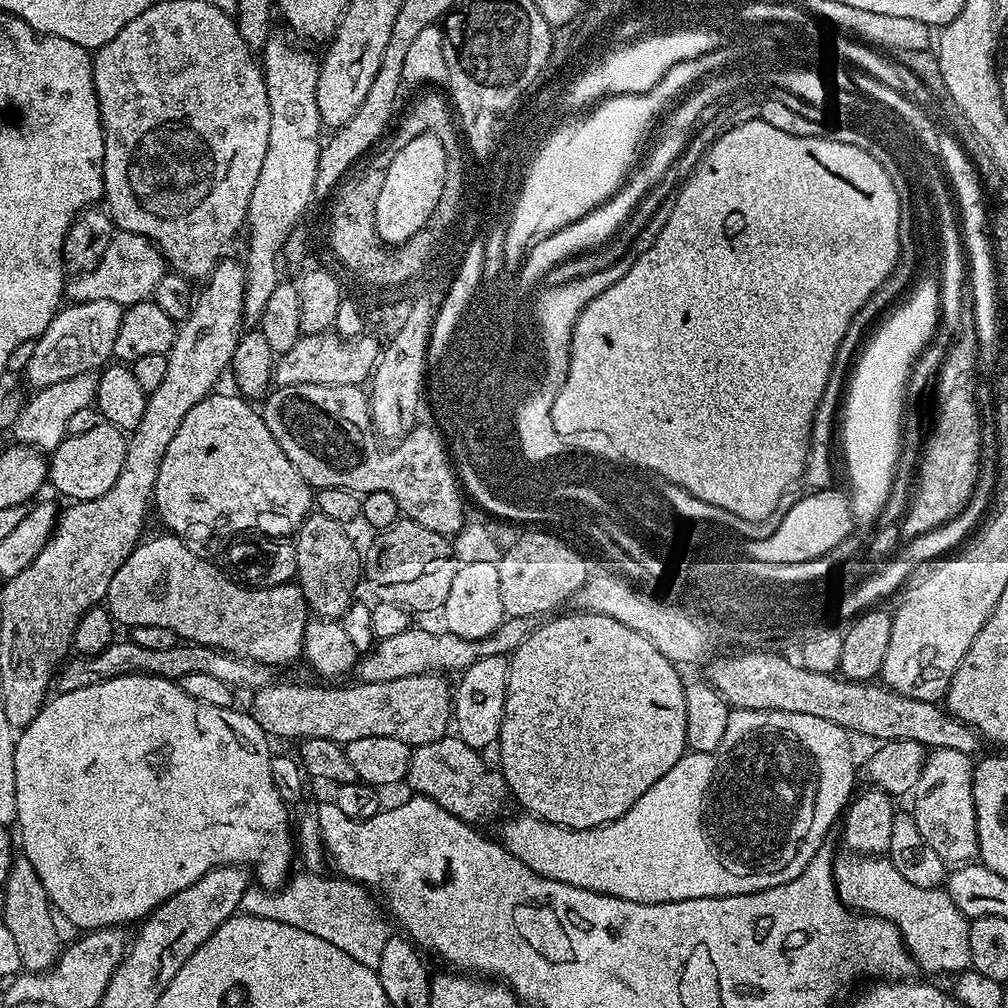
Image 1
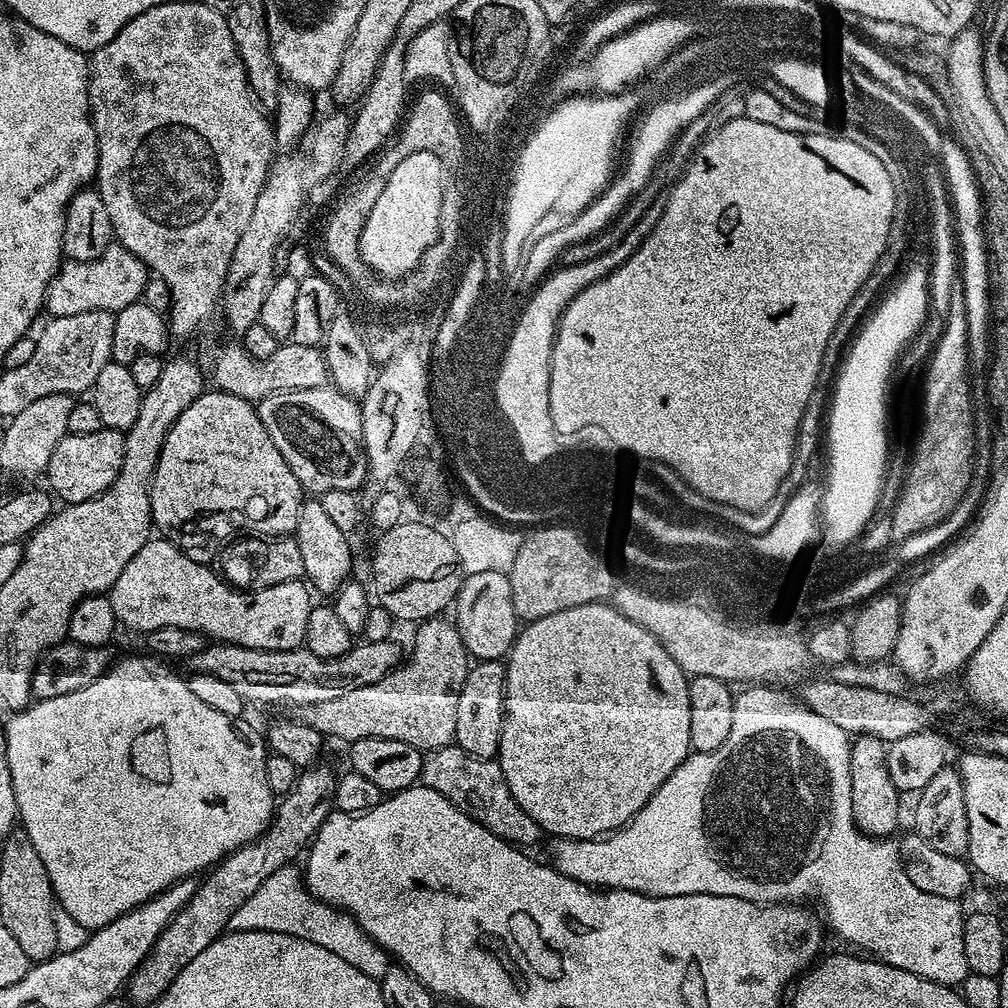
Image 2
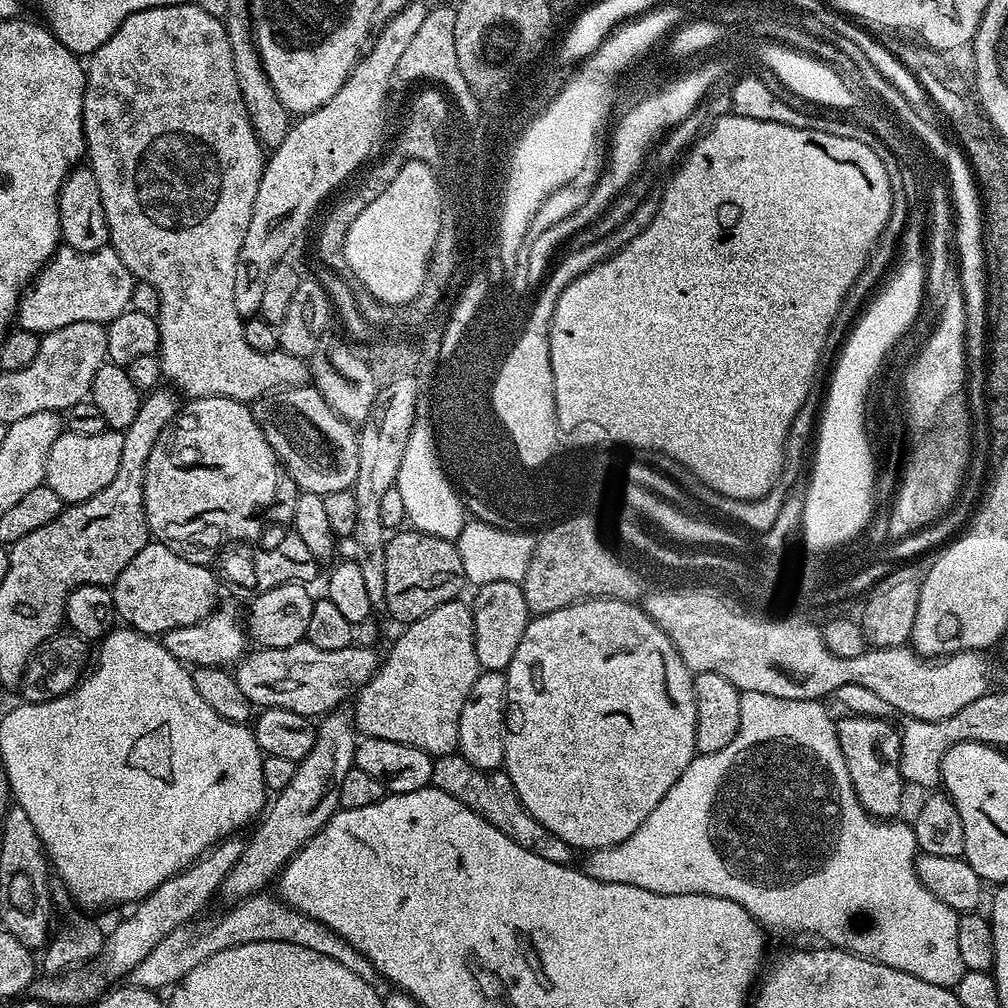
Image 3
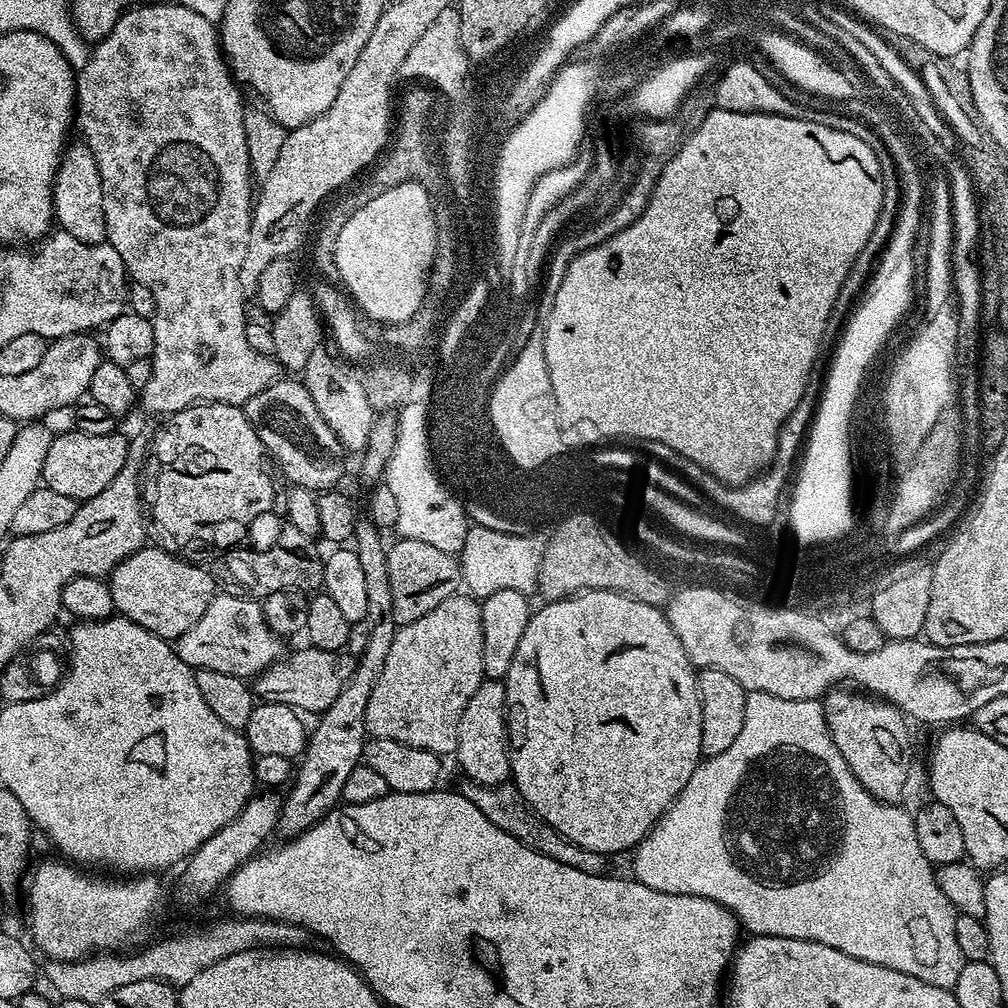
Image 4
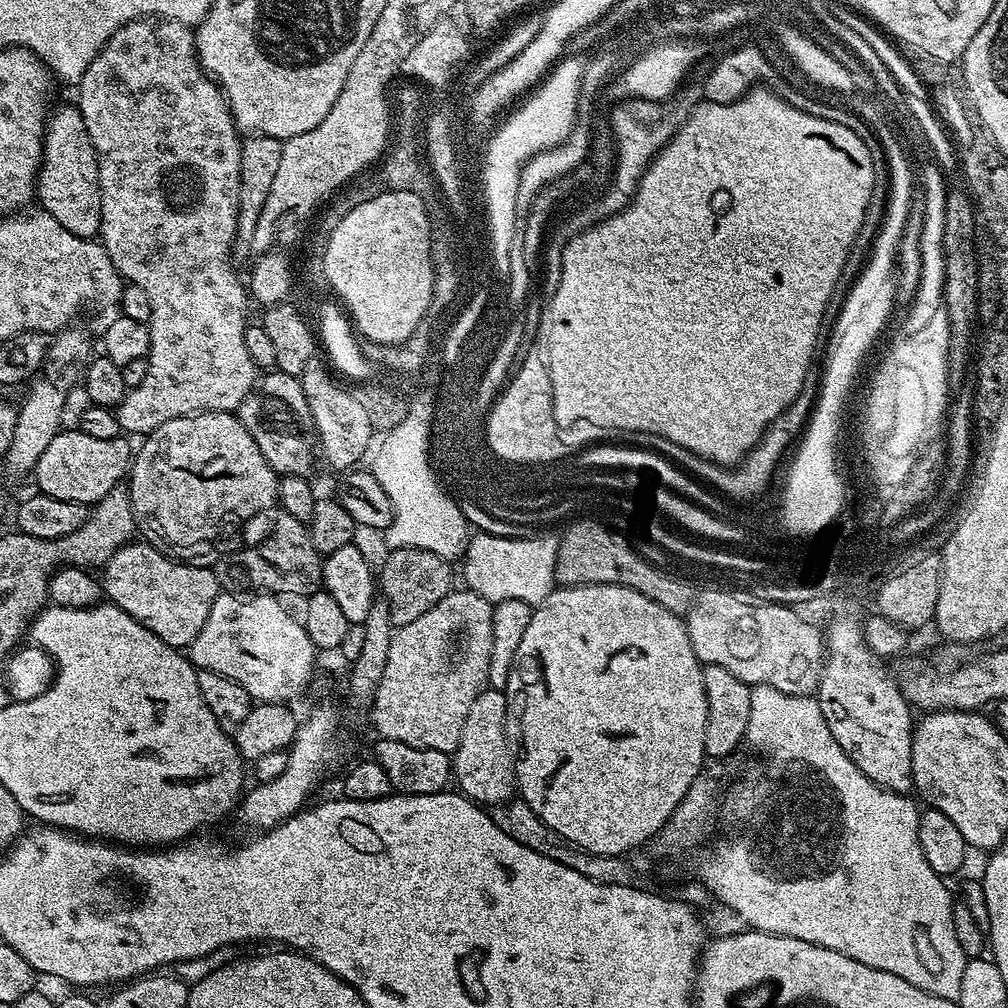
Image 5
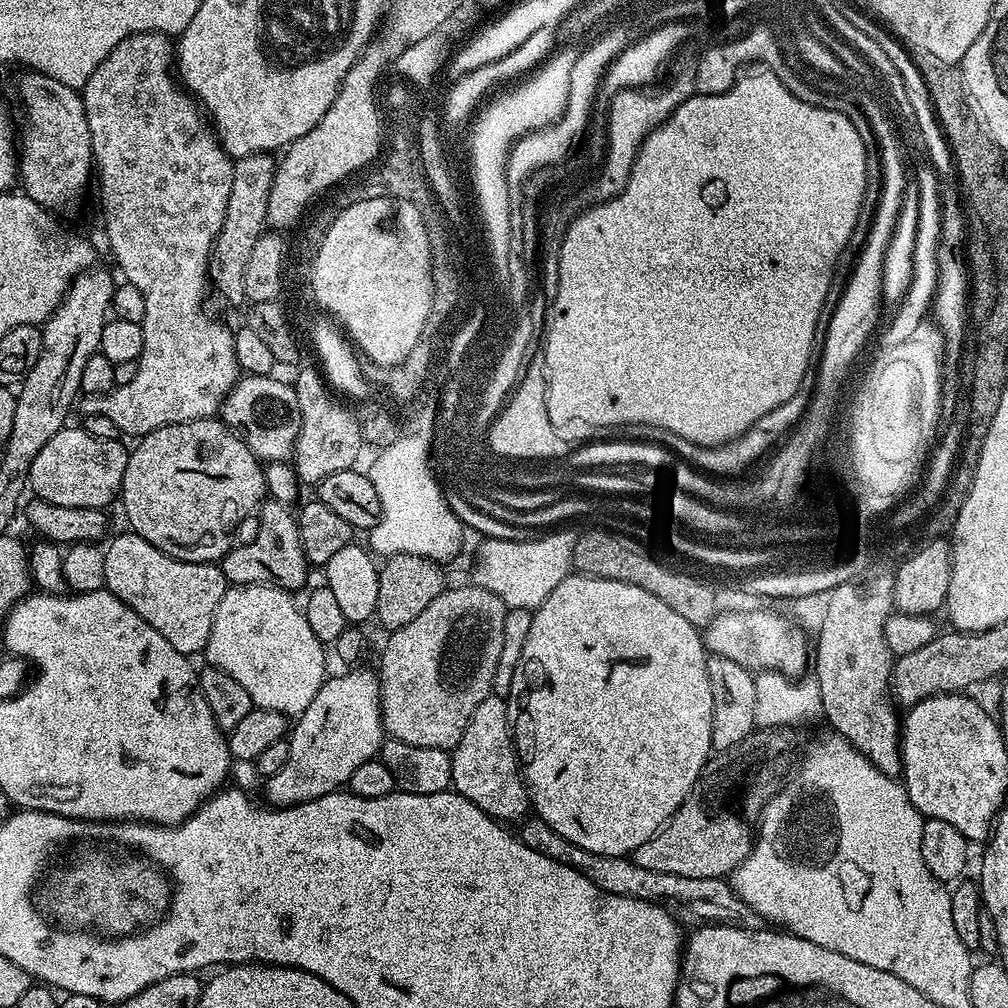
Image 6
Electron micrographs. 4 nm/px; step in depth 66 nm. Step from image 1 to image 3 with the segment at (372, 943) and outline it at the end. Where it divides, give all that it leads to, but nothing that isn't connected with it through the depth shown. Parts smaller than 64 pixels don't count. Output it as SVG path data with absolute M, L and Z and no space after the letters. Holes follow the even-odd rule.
M268 895L246 896L243 900L233 903L232 909L217 924L196 922L166 934L166 938L162 938L162 942L158 942L158 946L154 946L154 950L150 950L150 954L146 954L146 958L142 958L138 966L134 966L134 970L126 977L127 983L133 988L168 990L179 984L186 974L190 974L190 970L194 970L198 962L206 962L206 958L210 958L210 954L218 950L242 946L246 942L286 942L314 950L334 962L342 962L346 970L354 970L354 974L358 974L358 978L362 978L362 982L366 982L371 988L380 990L385 987L384 975L361 952L354 950L354 946L347 944L337 932L302 914L297 908L291 908L279 895Z

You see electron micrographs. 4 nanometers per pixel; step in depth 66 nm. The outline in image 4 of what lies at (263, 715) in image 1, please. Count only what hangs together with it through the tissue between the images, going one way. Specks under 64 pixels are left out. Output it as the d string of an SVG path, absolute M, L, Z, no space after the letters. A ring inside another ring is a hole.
M457 594L438 602L430 614L422 614L409 624L401 624L394 634L390 654L386 654L386 666L370 690L370 702L366 702L364 727L369 737L390 738L406 746L425 748L444 758L455 753L458 746L458 726L462 722L462 710L466 702L474 698L474 690L483 684L484 659L482 658L482 610L481 601L468 594Z

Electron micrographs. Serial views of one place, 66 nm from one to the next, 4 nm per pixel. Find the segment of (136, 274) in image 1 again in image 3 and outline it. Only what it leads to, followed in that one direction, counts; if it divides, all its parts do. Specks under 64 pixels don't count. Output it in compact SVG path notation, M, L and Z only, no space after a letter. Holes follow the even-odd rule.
M67 246L56 249L36 279L20 298L18 324L28 332L43 334L74 326L74 322L107 325L118 314L129 311L132 302L132 271L110 246L96 252L79 252Z

